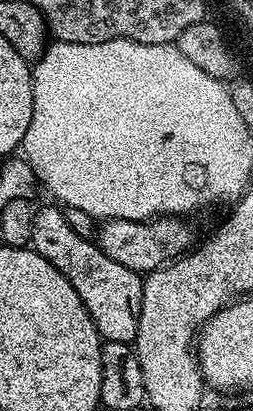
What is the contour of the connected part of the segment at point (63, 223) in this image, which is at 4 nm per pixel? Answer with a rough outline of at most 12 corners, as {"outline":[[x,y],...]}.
{"outline":[[35,209],[30,246],[105,341],[133,343],[143,275]]}

